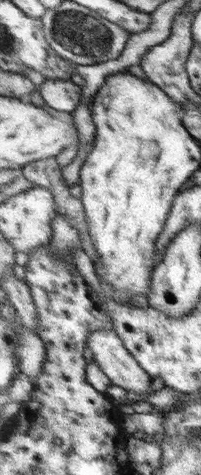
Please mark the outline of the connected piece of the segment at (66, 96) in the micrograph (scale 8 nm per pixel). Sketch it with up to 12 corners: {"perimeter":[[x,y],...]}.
{"perimeter":[[48,79],[41,86],[47,104],[76,112],[82,86],[72,79]]}

